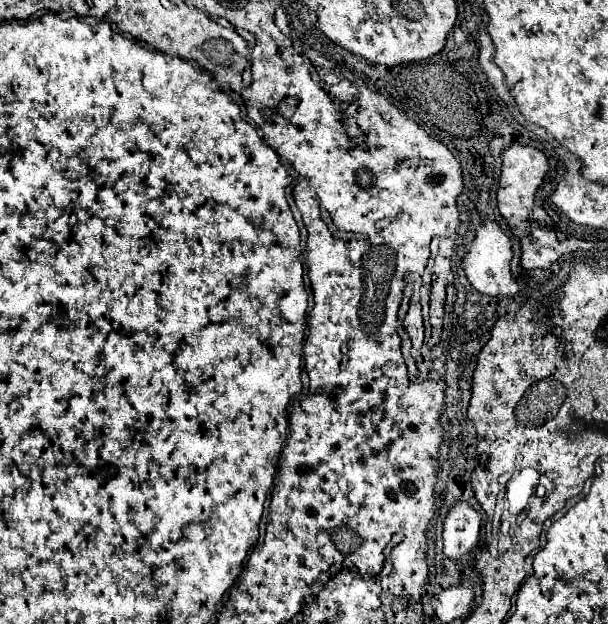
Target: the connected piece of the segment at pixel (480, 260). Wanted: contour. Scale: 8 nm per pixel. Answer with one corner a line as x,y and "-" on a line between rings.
490,219
482,221
476,227
476,237
474,237
472,243
468,243
466,255
462,259
464,273
466,273
468,281
472,283
472,287
480,293
490,295
490,297
514,297
514,295
518,295
520,287
512,279
510,261
512,261
512,241
510,241
510,237
500,229
500,225
496,221
490,221

